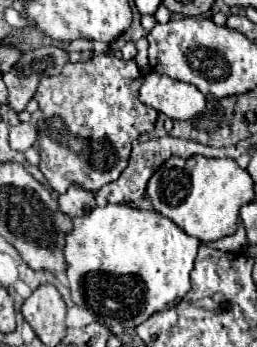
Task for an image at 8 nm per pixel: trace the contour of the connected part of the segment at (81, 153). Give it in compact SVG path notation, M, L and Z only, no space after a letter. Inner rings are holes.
M98 54L86 62L68 62L58 76L46 76L40 80L36 90L38 112L38 152L40 152L40 170L50 182L52 190L64 194L70 186L80 186L84 190L96 192L104 184L114 182L130 158L130 144L144 132L152 132L156 126L158 112L144 106L138 100L138 90L144 82L144 76L136 60L124 60L114 54Z

